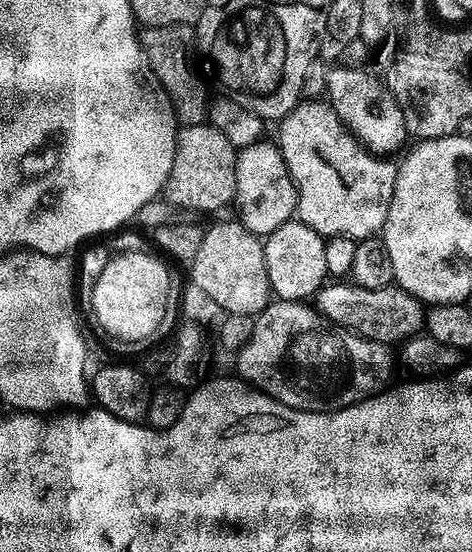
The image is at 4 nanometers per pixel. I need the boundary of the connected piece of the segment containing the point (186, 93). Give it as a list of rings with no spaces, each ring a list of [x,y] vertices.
[[[193,25],[185,26],[151,26],[143,29],[140,41],[148,56],[152,72],[174,105],[174,117],[182,126],[200,126],[208,118],[208,97],[206,86],[198,79],[194,71],[194,54],[196,55],[196,30]]]

